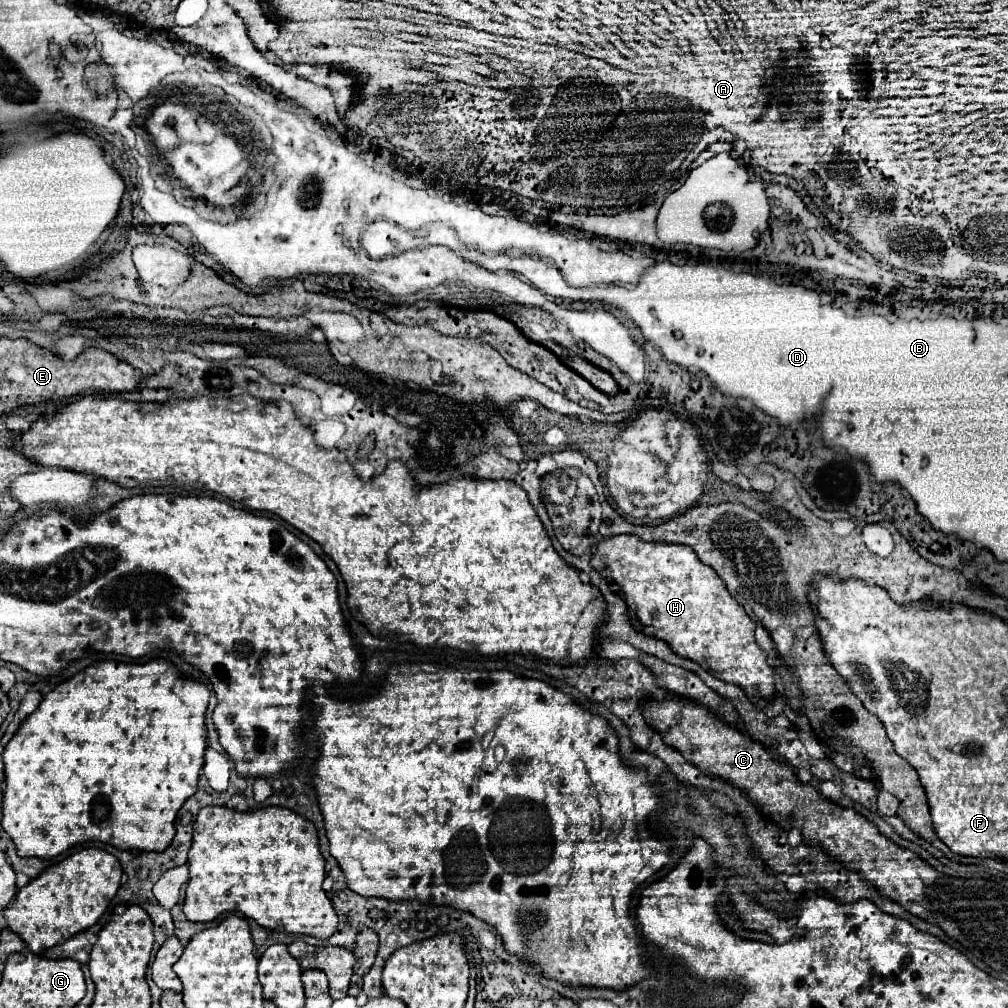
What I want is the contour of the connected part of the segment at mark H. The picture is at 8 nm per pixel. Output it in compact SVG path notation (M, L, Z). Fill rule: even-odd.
M616 535L610 539L600 539L596 553L592 557L592 567L606 579L620 585L624 599L630 607L632 621L646 627L644 633L658 637L676 651L680 657L688 657L700 663L706 671L714 673L722 681L742 687L746 697L764 697L774 695L774 671L766 663L766 653L754 641L754 621L746 611L732 599L724 581L716 571L704 565L696 553L686 545L666 545L666 543L648 543L636 535Z

